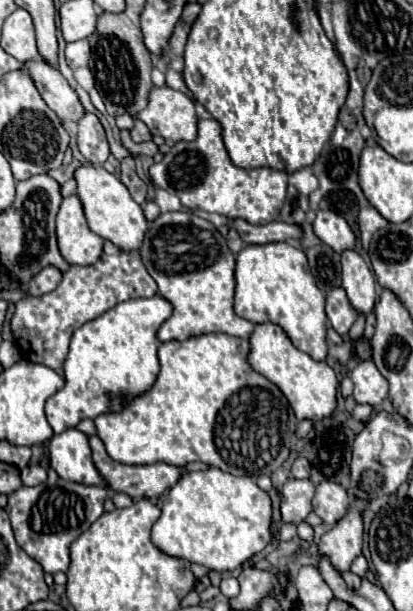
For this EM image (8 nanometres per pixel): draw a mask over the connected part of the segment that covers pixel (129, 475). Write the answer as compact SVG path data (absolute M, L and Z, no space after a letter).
M89 436L89 444L93 450L93 462L95 462L97 470L103 474L103 478L109 482L109 488L113 492L125 492L133 500L139 500L139 498L155 500L157 496L161 496L165 490L169 490L183 476L181 466L173 466L173 464L165 464L165 462L155 462L155 464L147 464L147 466L127 466L121 462L115 462L105 452L105 446L99 440L99 436Z

